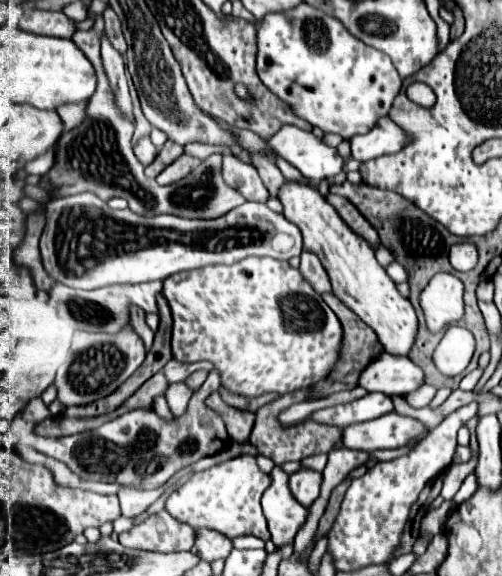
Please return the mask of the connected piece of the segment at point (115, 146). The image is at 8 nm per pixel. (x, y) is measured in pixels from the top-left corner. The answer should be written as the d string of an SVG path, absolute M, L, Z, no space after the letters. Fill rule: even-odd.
M94 17L94 29L76 33L72 41L82 49L82 53L90 59L98 75L98 87L86 107L84 121L72 129L64 131L56 143L56 161L52 169L40 179L40 187L50 195L50 199L60 199L76 193L94 193L102 201L112 197L126 197L128 207L140 215L158 215L172 213L178 217L190 219L214 219L222 217L234 207L242 205L246 199L222 181L222 155L206 157L188 177L174 185L160 187L154 179L144 175L144 165L136 159L132 151L132 133L134 121L122 117L122 109L114 103L114 93L110 89L110 81L102 67L100 57L100 31L104 29L104 19Z

